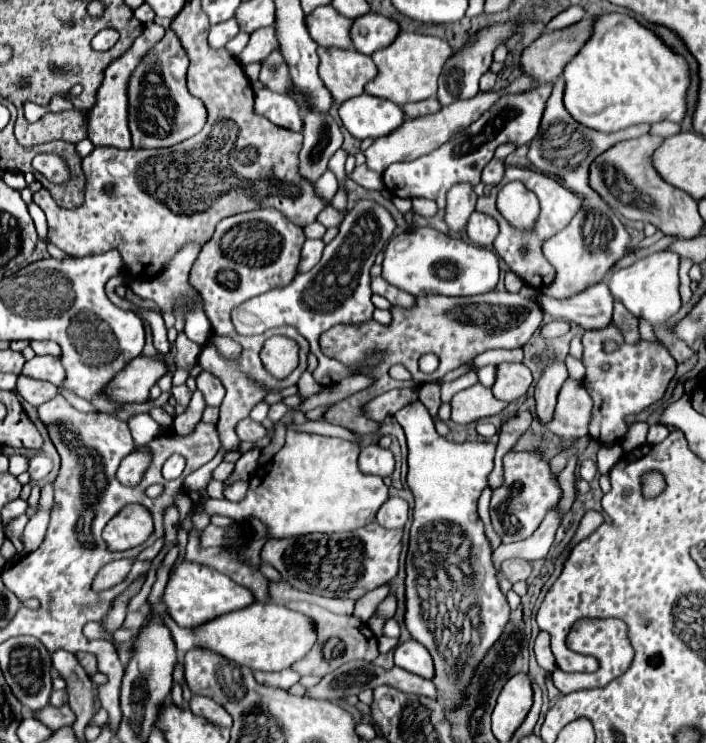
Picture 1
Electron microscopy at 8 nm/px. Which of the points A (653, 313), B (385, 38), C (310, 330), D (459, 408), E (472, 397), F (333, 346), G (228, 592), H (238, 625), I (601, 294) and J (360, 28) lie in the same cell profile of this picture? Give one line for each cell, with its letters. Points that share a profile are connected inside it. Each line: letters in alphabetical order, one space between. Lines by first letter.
A
B J
C
D E
F
G
H
I

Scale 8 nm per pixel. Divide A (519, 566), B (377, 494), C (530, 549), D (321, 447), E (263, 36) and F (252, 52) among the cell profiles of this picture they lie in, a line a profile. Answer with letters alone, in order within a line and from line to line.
A
B D
C
E F

